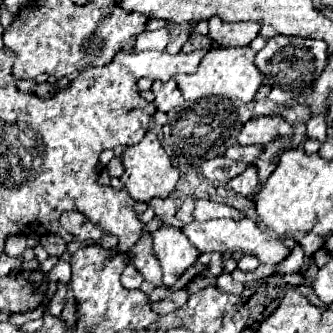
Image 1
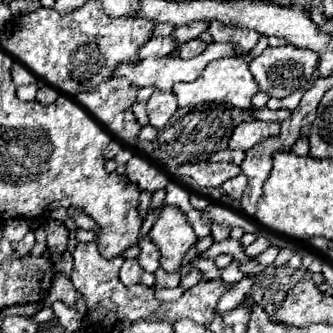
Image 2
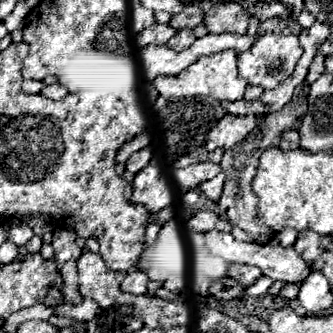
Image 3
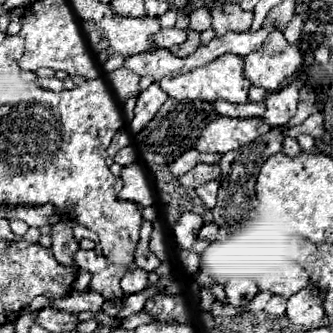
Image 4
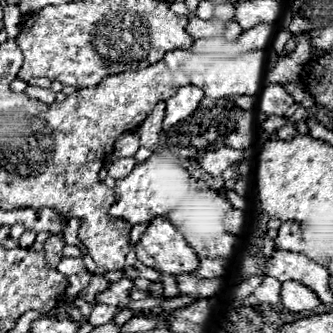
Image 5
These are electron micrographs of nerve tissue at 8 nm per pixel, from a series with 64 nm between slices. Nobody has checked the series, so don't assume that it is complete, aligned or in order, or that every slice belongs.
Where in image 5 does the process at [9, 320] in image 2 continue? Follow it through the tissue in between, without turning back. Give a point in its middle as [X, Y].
[46, 331]

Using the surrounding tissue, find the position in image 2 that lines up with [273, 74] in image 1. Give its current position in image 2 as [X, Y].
[268, 83]

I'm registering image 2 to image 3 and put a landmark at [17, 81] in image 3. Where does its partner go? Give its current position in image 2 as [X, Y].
[8, 86]

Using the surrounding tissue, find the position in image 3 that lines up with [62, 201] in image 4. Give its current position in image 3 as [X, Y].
[64, 206]

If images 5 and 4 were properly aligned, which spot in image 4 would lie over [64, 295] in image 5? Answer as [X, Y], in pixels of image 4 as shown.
[76, 285]

